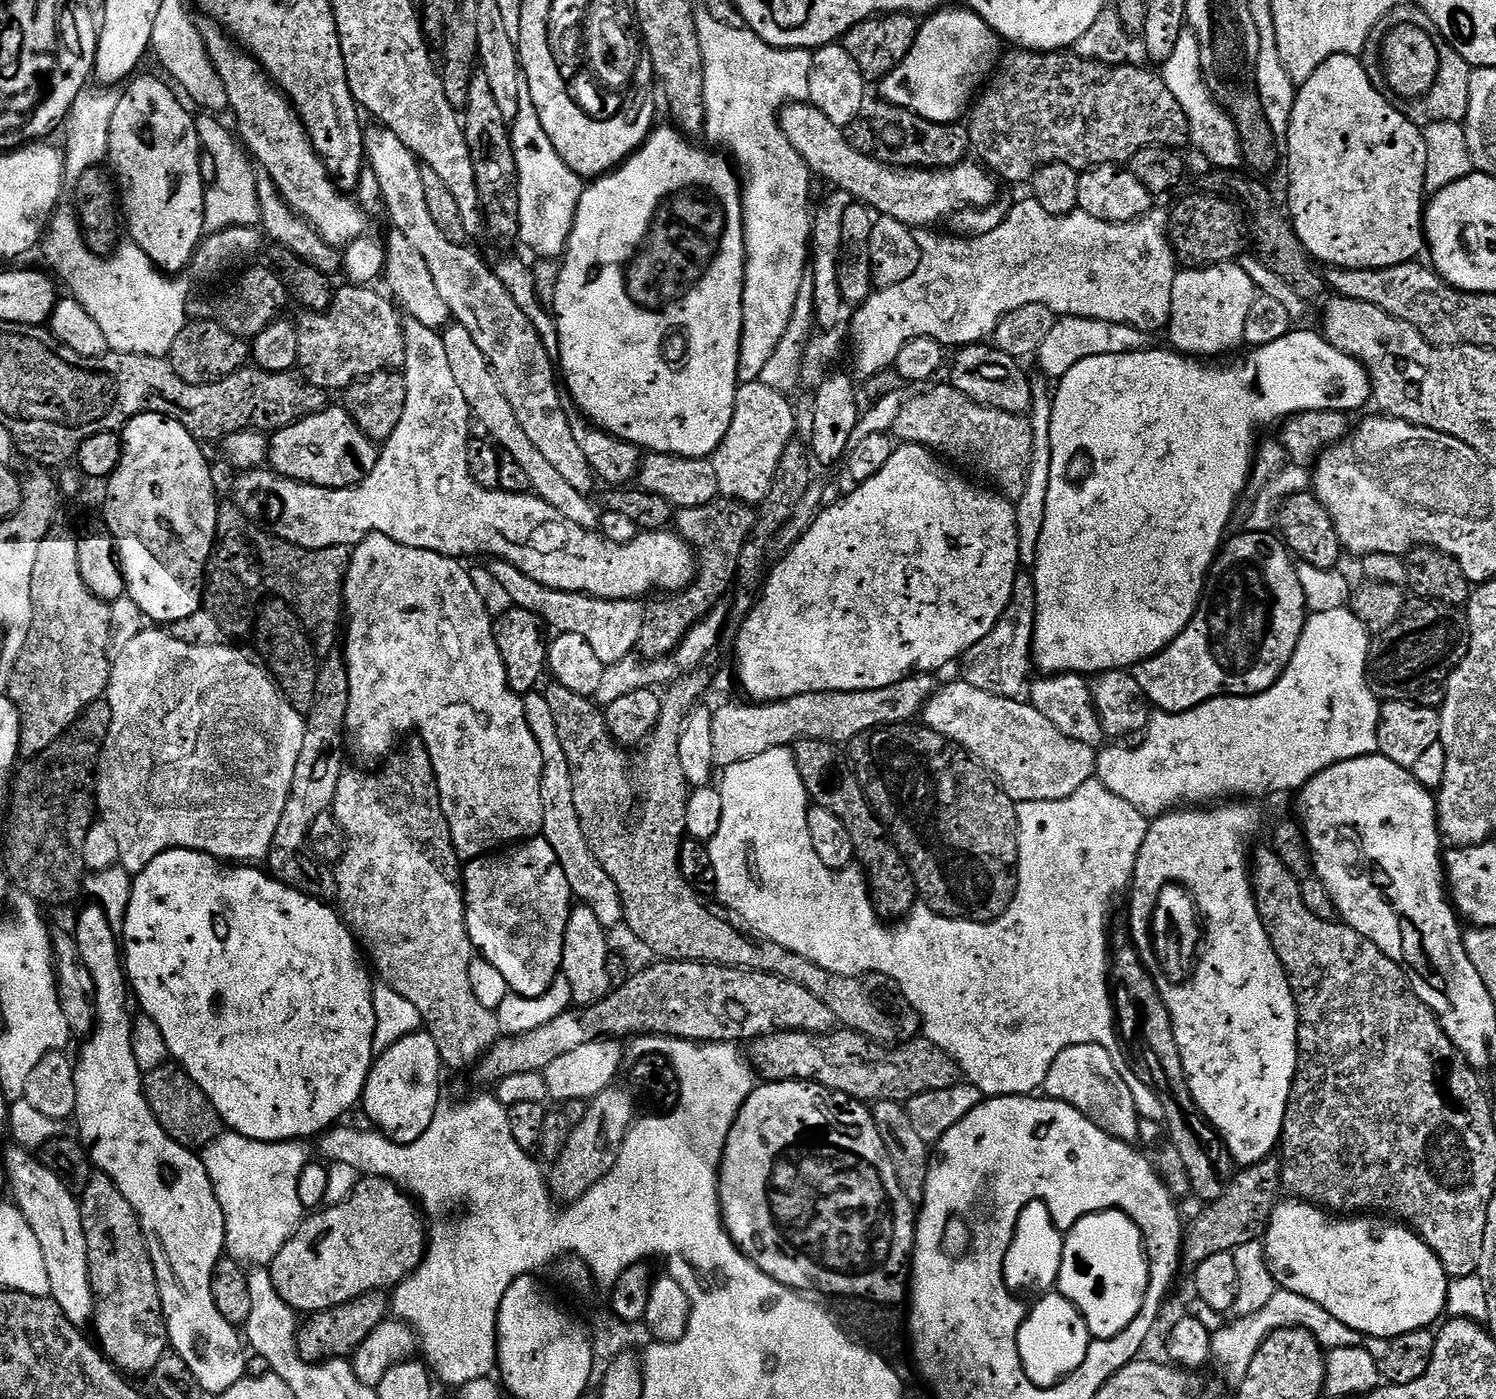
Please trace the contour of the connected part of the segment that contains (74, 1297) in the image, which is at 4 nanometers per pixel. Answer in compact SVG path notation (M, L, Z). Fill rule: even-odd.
M16 1148L5 1158L8 1167L8 1184L12 1187L11 1203L24 1216L24 1221L34 1230L46 1266L48 1291L71 1324L84 1326L92 1318L92 1287L88 1281L88 1251L82 1230L80 1202L73 1189L64 1184L54 1173L46 1170L39 1159L32 1160L27 1151Z

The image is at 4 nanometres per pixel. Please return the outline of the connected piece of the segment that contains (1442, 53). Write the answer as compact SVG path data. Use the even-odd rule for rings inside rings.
M1415 11L1408 12L1402 18L1397 19L1395 22L1389 23L1387 26L1377 26L1370 35L1368 35L1368 41L1364 44L1364 50L1362 53L1362 63L1364 69L1368 71L1368 77L1383 96L1387 96L1392 101L1394 107L1399 108L1413 124L1417 126L1425 126L1432 123L1456 123L1460 124L1464 119L1466 110L1468 109L1468 91L1470 90L1470 78L1468 77L1470 68L1469 65L1464 63L1464 59L1461 58L1451 46L1444 40L1438 38L1437 33L1433 31L1431 27L1425 26L1423 23L1417 22L1417 13ZM1400 28L1412 28L1420 34L1426 36L1428 44L1432 46L1432 54L1426 52L1428 58L1428 68L1432 68L1432 72L1428 72L1430 76L1430 82L1424 84L1424 86L1418 86L1416 82L1410 82L1410 84L1404 84L1400 82L1398 74L1396 74L1396 80L1394 80L1394 74L1390 76L1390 58L1386 60L1384 56L1384 48L1386 48L1386 42L1388 38L1400 30Z

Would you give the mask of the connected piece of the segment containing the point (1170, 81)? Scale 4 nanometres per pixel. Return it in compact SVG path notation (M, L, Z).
M1181 34L1173 52L1167 61L1162 64L1162 79L1168 88L1169 94L1183 113L1183 119L1192 127L1192 140L1200 144L1204 156L1209 160L1209 165L1220 170L1236 170L1242 164L1242 149L1239 137L1236 135L1236 124L1208 94L1204 79L1199 70L1199 46L1195 35Z

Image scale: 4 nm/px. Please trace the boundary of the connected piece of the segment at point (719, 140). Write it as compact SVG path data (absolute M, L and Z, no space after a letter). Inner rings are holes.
M709 18L695 21L696 37L700 40L700 63L704 70L703 135L708 136L710 143L721 144L725 148L723 151L738 169L738 176L742 181L744 300L740 322L738 376L741 381L759 381L766 361L770 359L791 322L799 286L806 275L806 259L810 254L808 184L796 177L807 177L809 170L786 142L781 143L778 119L782 102L803 101L808 93L810 52L807 48L771 48L762 43L748 27L734 27L731 23L716 24Z

